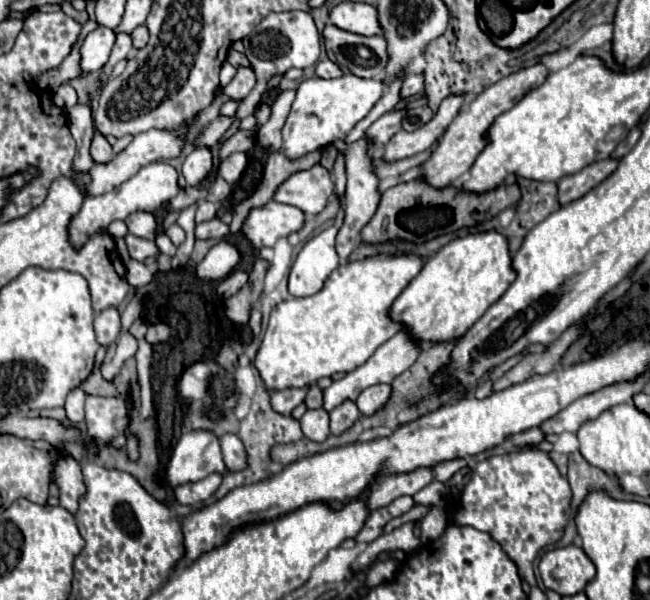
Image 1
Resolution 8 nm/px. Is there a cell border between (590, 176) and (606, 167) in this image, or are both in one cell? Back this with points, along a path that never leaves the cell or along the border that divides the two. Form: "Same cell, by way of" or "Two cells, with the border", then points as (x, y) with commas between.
Same cell, by way of (597, 167)

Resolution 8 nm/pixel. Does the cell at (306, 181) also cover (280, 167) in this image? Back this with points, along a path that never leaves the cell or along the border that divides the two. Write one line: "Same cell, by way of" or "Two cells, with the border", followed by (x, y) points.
Two cells, with the border (273, 199), (277, 189), (287, 179), (290, 179), (290, 176), (309, 170), (317, 163), (320, 163)

